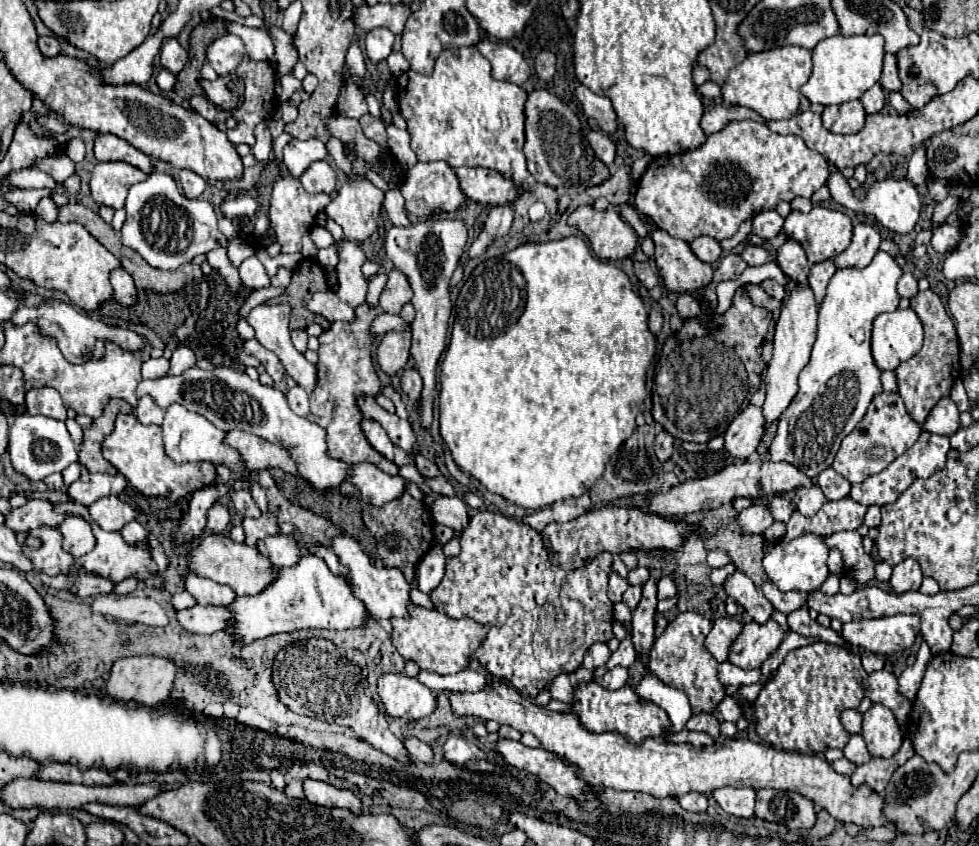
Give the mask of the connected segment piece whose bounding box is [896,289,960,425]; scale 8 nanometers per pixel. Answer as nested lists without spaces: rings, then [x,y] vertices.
[[[930,289],[918,293],[916,297],[910,299],[910,307],[916,311],[916,315],[920,317],[924,325],[924,345],[912,359],[898,365],[896,377],[898,377],[898,393],[904,399],[908,415],[918,425],[922,425],[928,413],[932,411],[932,407],[942,397],[950,395],[952,383],[960,377],[960,361],[958,361],[960,349],[958,349],[958,337],[956,337],[954,323],[936,293],[932,293]]]

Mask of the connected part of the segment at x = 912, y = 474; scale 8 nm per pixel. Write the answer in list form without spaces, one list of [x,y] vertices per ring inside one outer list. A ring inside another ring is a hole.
[[[922,431],[920,433],[920,439],[908,449],[904,451],[900,457],[896,457],[884,471],[876,473],[876,475],[870,475],[868,479],[864,479],[862,483],[856,483],[852,485],[852,491],[850,491],[850,497],[856,501],[856,503],[862,503],[862,505],[886,505],[886,503],[892,503],[898,499],[898,495],[908,489],[912,485],[914,479],[918,477],[930,477],[932,473],[936,473],[938,469],[944,467],[946,463],[946,453],[950,451],[950,441],[948,437],[944,435],[936,435],[936,433],[928,433],[928,431]]]

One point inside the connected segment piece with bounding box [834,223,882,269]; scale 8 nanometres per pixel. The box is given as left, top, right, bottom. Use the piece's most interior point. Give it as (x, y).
(865, 242)

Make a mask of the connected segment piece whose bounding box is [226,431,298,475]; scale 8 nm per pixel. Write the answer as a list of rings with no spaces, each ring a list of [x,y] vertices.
[[[230,431],[226,433],[226,445],[238,449],[246,461],[246,467],[250,471],[266,469],[266,467],[278,467],[284,473],[298,475],[298,465],[290,455],[290,449],[282,445],[268,443],[266,439],[260,439],[246,431]]]

